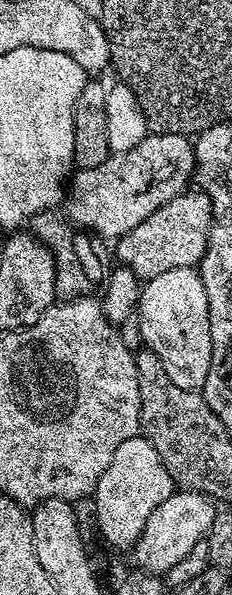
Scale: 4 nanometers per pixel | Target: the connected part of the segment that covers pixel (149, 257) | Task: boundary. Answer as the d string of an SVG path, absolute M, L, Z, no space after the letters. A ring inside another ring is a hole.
M184 191L169 199L169 203L165 203L165 207L157 207L145 223L137 223L133 231L114 242L118 264L131 269L140 282L152 281L157 275L165 275L165 271L173 271L177 267L196 268L205 255L211 230L211 200L201 191L191 192Z

